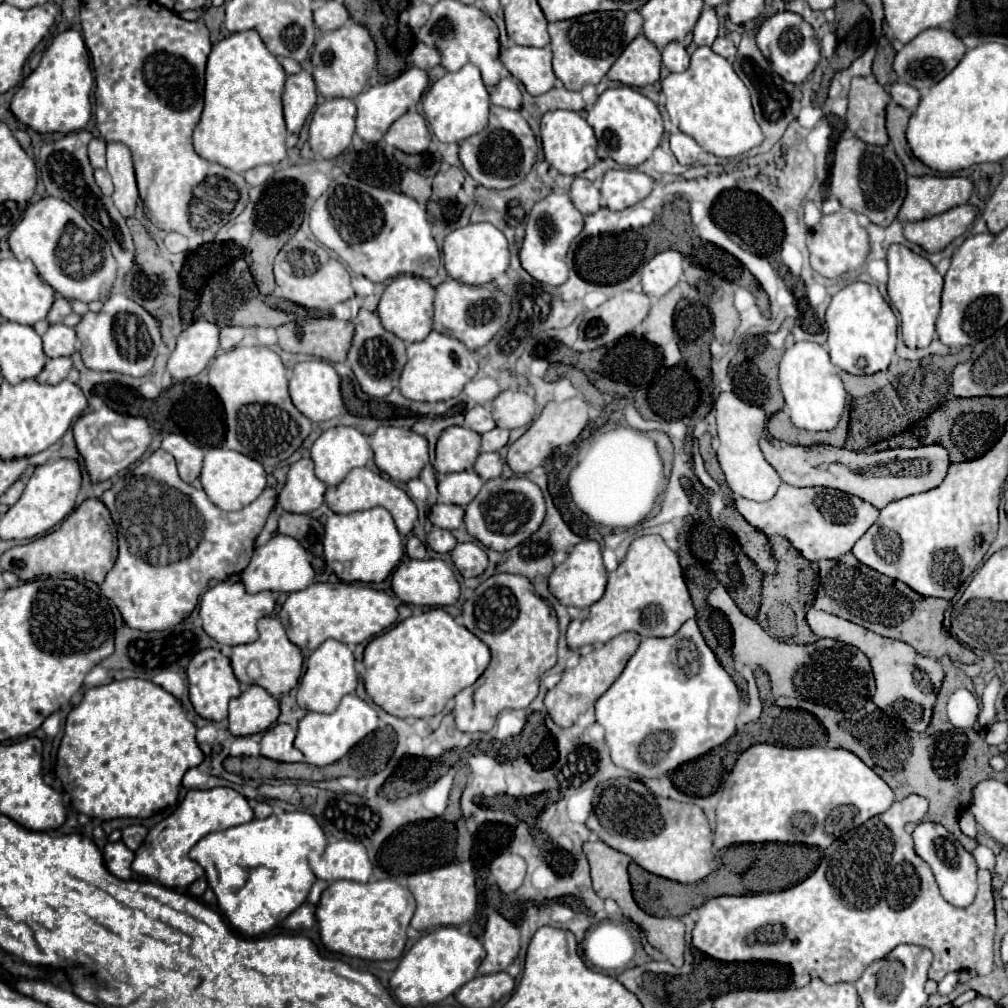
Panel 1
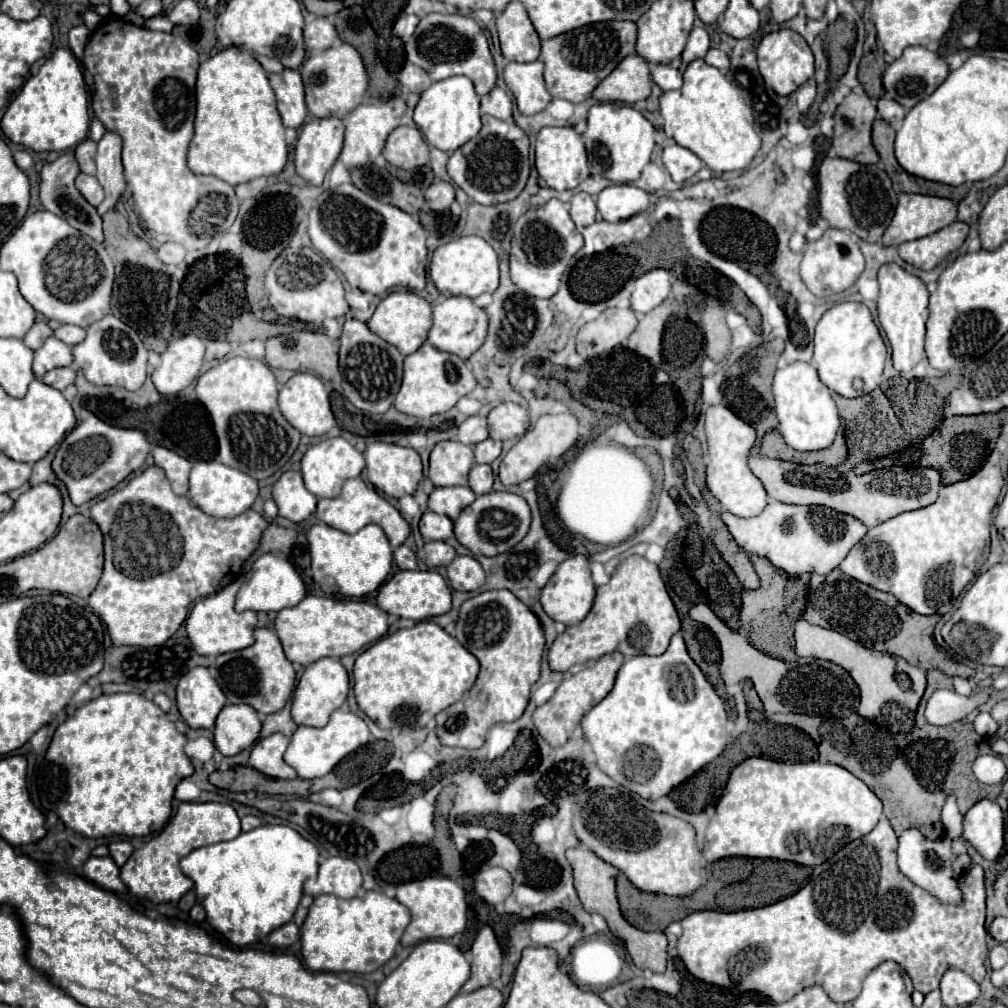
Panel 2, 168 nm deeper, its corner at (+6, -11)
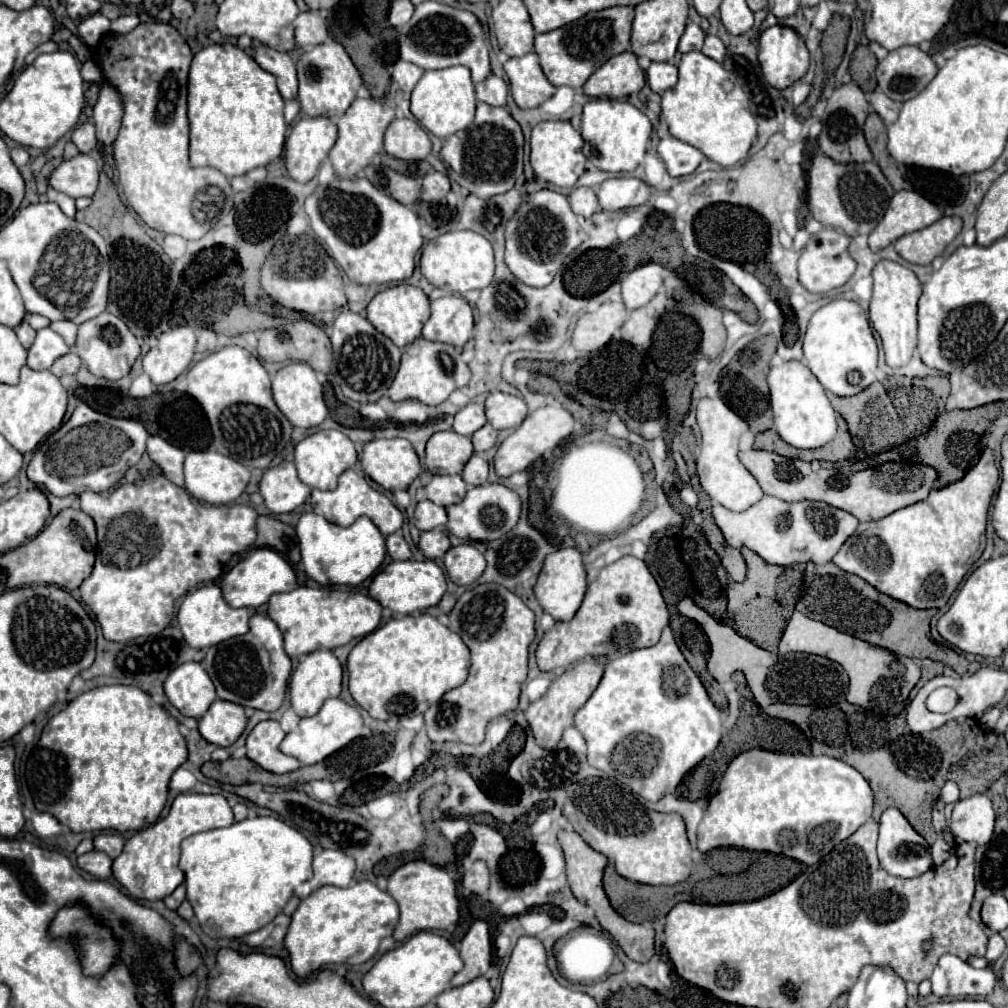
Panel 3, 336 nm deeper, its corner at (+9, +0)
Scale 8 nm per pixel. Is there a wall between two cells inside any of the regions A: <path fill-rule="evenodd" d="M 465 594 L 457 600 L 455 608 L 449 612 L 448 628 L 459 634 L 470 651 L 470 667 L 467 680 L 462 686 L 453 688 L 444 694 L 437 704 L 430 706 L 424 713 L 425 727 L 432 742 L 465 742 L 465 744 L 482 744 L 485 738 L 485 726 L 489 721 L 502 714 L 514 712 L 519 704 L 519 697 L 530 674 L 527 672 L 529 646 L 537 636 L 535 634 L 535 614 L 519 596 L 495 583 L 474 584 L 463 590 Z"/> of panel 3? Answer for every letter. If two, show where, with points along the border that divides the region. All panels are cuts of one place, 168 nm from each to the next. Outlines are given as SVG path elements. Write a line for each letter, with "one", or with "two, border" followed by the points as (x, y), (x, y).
A: one

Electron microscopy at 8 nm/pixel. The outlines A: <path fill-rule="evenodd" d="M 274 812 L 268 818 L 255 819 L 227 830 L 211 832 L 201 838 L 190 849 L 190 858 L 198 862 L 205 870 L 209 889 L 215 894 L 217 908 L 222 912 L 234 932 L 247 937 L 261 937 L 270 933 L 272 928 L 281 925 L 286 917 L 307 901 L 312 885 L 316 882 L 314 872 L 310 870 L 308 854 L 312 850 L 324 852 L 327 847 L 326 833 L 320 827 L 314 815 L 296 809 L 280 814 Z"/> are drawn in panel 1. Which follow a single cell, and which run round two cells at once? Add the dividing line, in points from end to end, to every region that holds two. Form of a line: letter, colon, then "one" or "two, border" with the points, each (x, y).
A: one

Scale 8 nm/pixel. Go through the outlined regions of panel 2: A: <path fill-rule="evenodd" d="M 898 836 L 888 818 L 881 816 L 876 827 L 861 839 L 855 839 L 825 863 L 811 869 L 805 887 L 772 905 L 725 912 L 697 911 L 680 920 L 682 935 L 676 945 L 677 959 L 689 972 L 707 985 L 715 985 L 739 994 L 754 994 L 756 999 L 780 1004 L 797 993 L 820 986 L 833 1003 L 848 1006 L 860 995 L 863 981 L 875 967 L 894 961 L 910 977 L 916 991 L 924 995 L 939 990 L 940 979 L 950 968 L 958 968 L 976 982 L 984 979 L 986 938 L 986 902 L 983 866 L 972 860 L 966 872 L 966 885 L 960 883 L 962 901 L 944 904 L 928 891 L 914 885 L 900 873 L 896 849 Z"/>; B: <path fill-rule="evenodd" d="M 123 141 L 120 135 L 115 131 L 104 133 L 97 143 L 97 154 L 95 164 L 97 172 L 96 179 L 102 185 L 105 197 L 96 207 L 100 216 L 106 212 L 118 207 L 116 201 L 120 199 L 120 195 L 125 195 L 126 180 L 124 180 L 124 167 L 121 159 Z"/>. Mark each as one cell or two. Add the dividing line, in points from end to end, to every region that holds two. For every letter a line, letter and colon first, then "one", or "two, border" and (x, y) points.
A: one
B: one

